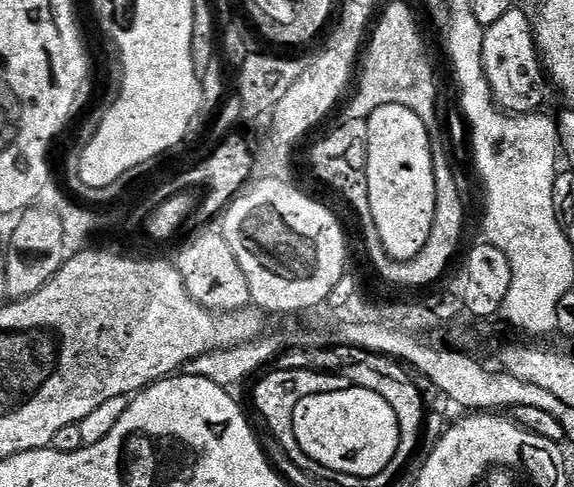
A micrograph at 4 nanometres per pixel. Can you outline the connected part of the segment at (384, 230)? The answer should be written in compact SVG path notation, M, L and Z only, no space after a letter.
M384 104L366 119L368 124L368 200L376 220L378 246L391 262L410 262L428 244L436 212L436 176L430 137L412 108Z

